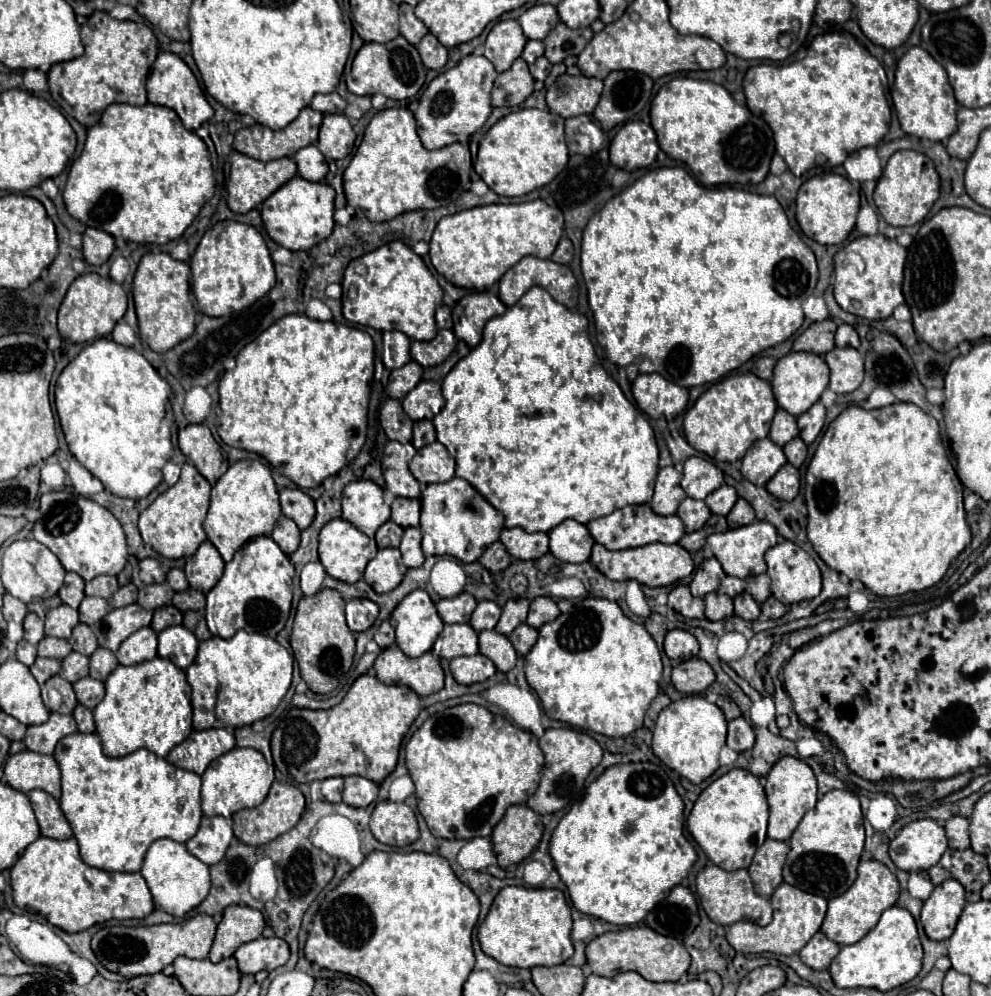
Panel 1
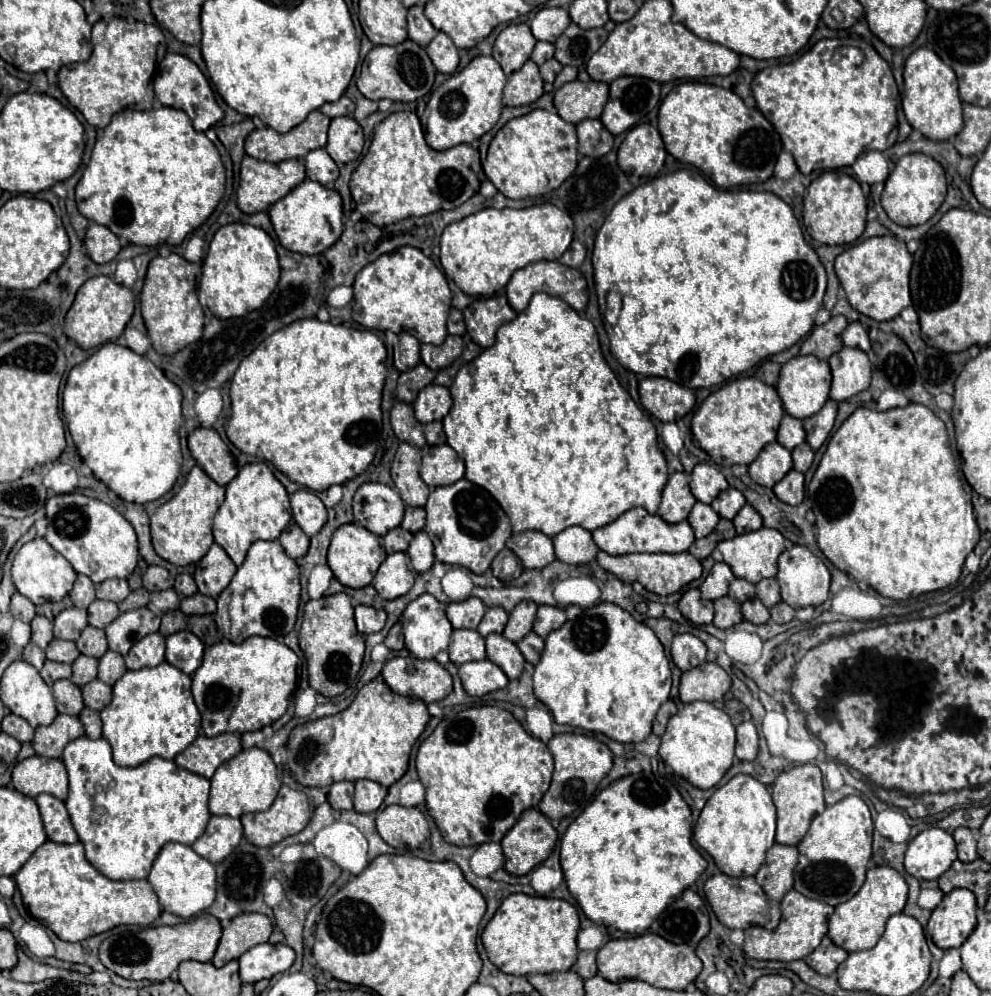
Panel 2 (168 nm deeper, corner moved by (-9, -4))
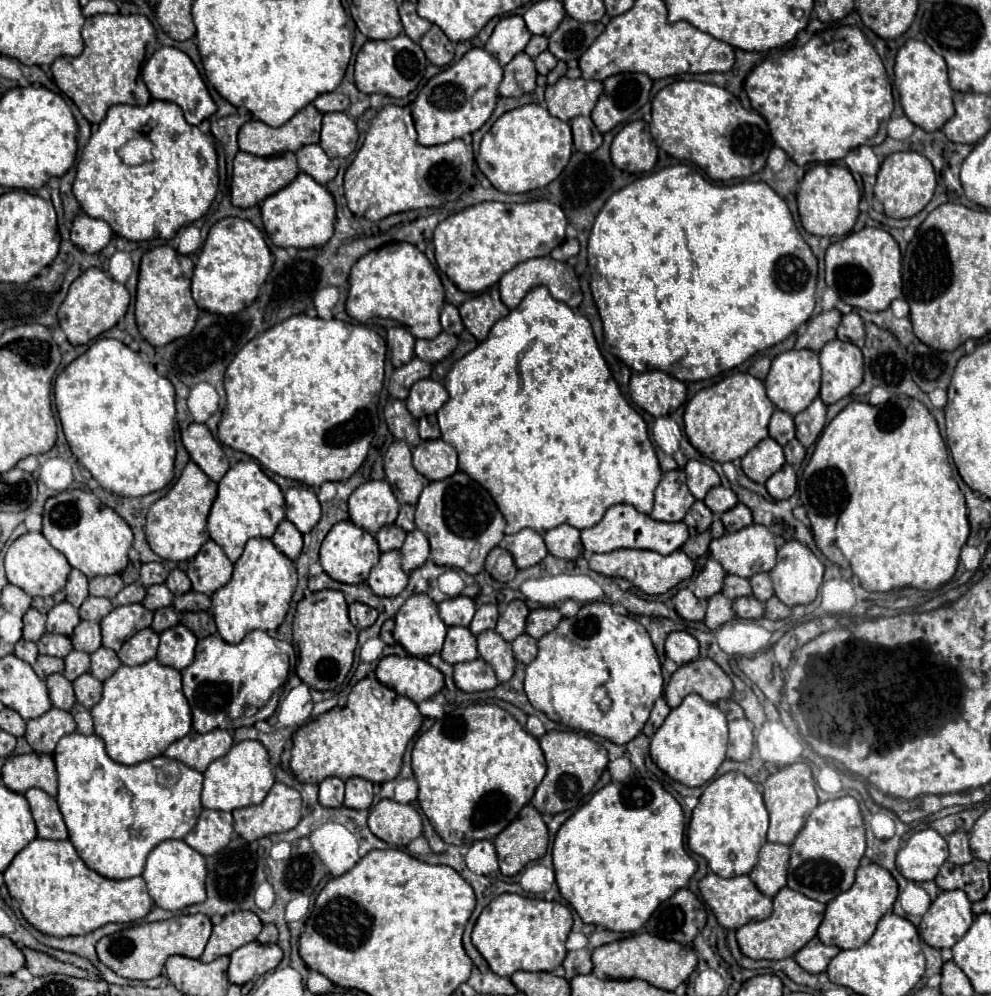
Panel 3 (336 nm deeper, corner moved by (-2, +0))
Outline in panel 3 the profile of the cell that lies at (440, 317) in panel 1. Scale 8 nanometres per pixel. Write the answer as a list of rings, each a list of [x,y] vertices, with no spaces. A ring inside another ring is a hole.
[[[446,304],[446,306],[442,308],[442,312],[440,312],[440,322],[442,322],[444,332],[448,332],[448,334],[456,334],[456,336],[458,336],[458,334],[464,330],[462,318],[460,318],[460,314],[458,314],[458,308],[452,306],[452,304]]]

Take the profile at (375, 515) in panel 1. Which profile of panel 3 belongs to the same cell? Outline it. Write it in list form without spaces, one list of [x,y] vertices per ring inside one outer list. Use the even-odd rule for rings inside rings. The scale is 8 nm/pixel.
[[[370,480],[358,486],[348,500],[350,520],[370,534],[376,534],[386,524],[394,524],[398,508],[400,504],[386,480]]]

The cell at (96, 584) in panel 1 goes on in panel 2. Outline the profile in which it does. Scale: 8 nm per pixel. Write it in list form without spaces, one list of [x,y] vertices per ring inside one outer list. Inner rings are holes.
[[[105,580],[103,584],[97,584],[97,598],[101,600],[113,600],[121,602],[127,598],[131,588],[127,586],[127,580]]]

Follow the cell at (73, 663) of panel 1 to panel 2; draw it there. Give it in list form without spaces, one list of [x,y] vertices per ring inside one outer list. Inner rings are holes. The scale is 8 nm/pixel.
[[[79,656],[73,662],[71,682],[77,684],[77,686],[85,686],[93,678],[97,678],[97,660],[95,658],[89,658],[89,656]]]

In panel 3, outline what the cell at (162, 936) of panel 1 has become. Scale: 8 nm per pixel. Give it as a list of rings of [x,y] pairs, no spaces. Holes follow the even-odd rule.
[[[204,914],[174,916],[162,922],[136,923],[132,928],[104,936],[96,944],[96,952],[100,962],[112,968],[118,976],[132,978],[132,980],[150,980],[160,974],[168,956],[180,954],[186,958],[200,958],[210,938],[210,932],[212,932],[212,922]]]

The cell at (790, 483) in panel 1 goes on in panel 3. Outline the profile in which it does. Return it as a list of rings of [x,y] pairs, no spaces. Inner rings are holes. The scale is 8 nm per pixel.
[[[784,464],[766,482],[766,490],[774,500],[788,500],[796,492],[796,472],[790,464]]]

